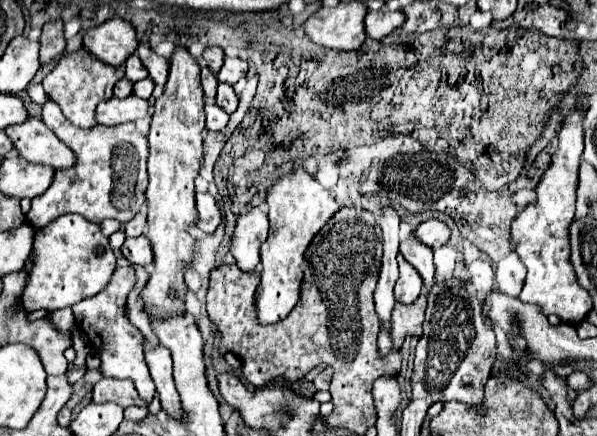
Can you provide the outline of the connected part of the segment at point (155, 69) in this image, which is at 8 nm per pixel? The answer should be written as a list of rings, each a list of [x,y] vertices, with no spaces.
[[[140,45],[136,53],[138,53],[140,61],[144,63],[144,67],[148,69],[150,79],[152,79],[156,85],[162,85],[162,87],[164,87],[164,85],[166,85],[166,79],[168,79],[168,67],[170,67],[168,59],[156,55],[156,53],[154,53],[150,47],[146,47],[146,45]]]

